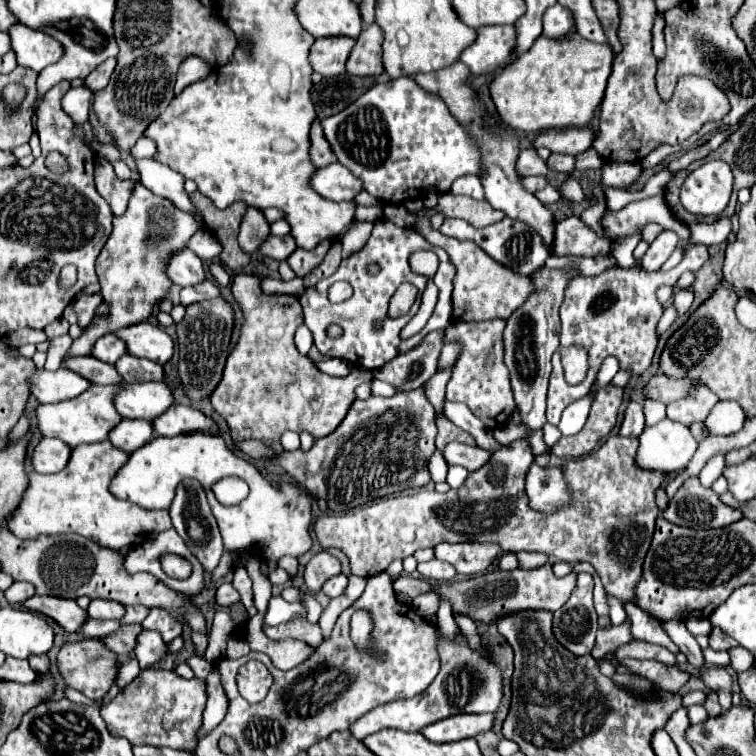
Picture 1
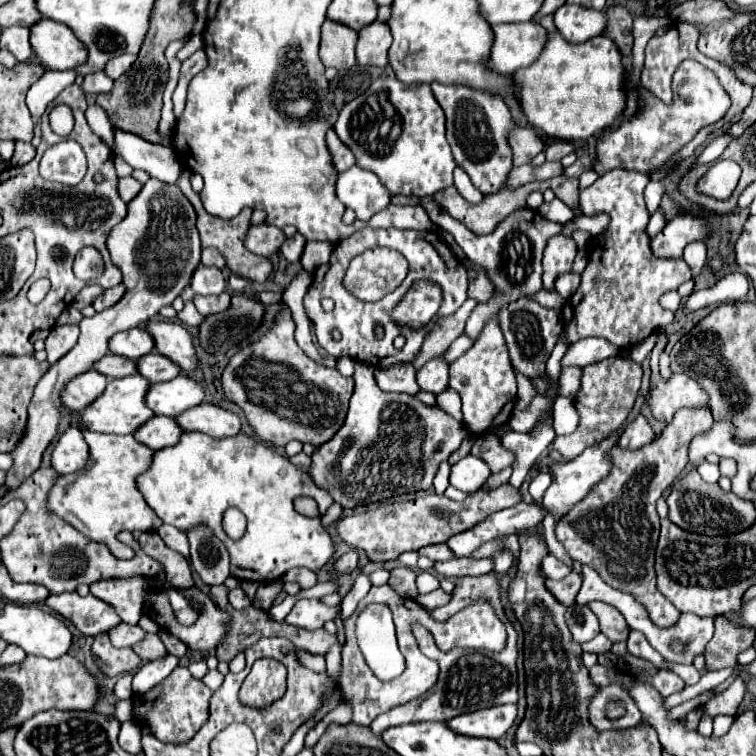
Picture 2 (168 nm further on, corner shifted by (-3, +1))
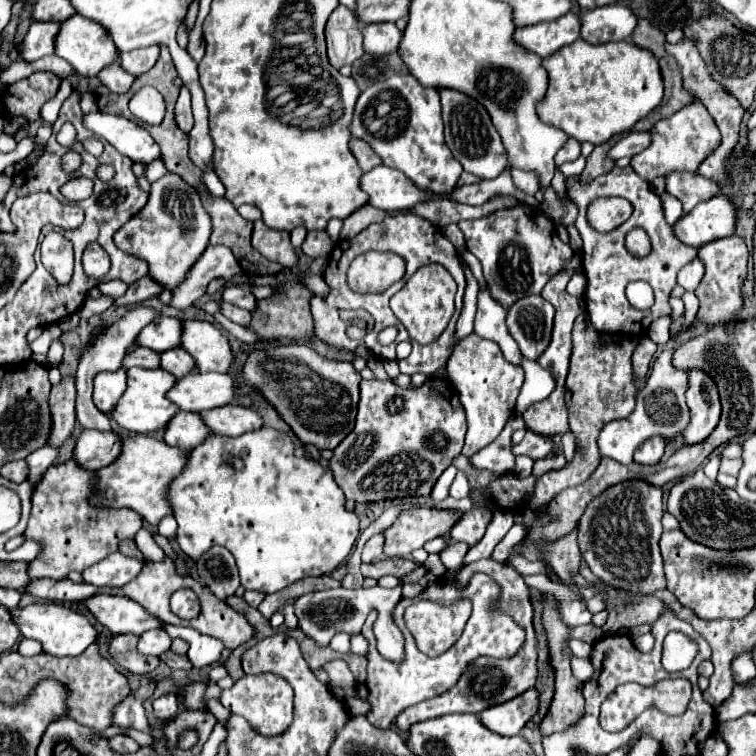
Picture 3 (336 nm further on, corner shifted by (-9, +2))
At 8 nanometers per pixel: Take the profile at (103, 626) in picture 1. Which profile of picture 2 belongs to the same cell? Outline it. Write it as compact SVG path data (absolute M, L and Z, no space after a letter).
M119 623L119 625L115 625L115 629L109 629L107 635L115 647L131 647L145 637L145 631L139 625Z

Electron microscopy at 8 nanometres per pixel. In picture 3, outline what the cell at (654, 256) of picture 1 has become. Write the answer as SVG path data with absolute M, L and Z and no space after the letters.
M723 194L713 196L695 206L675 224L675 234L683 244L701 248L707 242L735 234L737 228L737 206Z

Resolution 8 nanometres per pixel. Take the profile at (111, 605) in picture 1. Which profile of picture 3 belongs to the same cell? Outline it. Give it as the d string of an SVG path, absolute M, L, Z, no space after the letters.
M119 552L107 556L105 560L85 568L85 572L81 574L85 582L95 584L99 588L109 586L109 588L119 588L123 584L127 584L129 580L133 580L139 572L141 572L141 562L135 558L127 558L121 556Z

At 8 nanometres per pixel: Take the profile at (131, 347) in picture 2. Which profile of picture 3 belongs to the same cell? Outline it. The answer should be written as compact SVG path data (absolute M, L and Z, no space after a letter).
M159 316L157 320L153 320L149 326L141 330L141 334L137 336L137 344L147 346L159 354L177 348L181 346L181 322L183 320L179 318Z

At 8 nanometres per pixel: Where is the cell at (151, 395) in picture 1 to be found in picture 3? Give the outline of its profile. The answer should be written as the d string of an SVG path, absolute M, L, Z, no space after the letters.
M193 372L181 378L171 390L169 400L181 410L201 412L217 406L225 406L235 398L235 380L229 374L201 374Z

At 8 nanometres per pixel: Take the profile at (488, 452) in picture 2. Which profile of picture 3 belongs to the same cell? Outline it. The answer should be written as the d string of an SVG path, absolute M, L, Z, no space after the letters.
M529 432L525 434L523 442L513 446L513 454L519 456L519 454L527 454L531 456L533 460L537 458L545 458L547 454L551 454L553 450L553 438L551 436L537 436L535 432Z

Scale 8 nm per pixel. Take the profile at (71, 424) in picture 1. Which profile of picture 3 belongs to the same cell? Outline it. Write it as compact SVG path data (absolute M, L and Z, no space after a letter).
M131 368L131 370L127 370L127 376L129 376L129 386L113 410L115 422L121 428L127 428L131 432L163 430L169 424L169 420L179 412L177 404L173 404L167 398L167 392L169 392L169 388L173 388L173 382L177 382L177 378L173 378L163 368L157 368L157 370Z

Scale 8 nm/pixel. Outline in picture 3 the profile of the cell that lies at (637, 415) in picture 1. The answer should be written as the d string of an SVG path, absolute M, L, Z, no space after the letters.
M651 438L647 442L643 442L637 452L635 452L635 462L643 464L643 466L651 466L651 464L659 464L665 452L665 442L661 438Z

